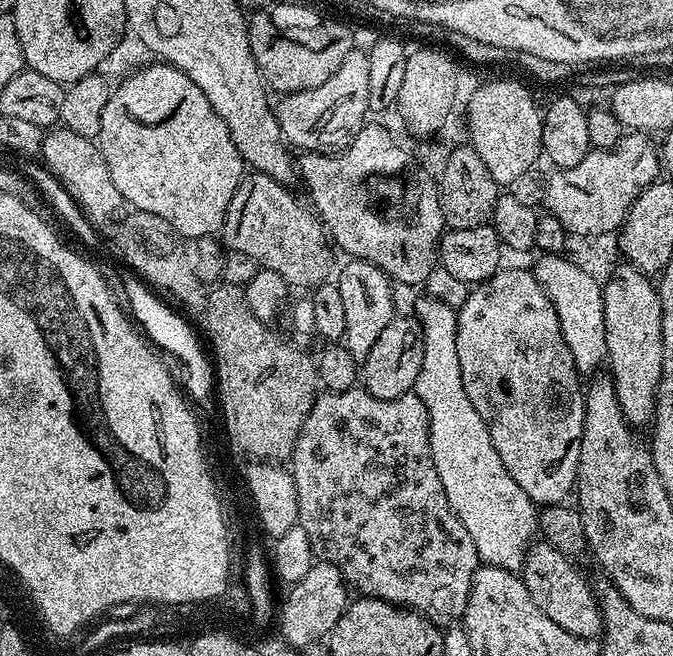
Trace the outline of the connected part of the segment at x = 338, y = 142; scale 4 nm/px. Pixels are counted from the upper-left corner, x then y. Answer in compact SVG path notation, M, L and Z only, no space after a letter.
M353 50L342 58L342 66L314 90L284 94L275 101L278 126L293 149L335 154L352 145L352 139L365 127L368 111L370 62L367 51Z

